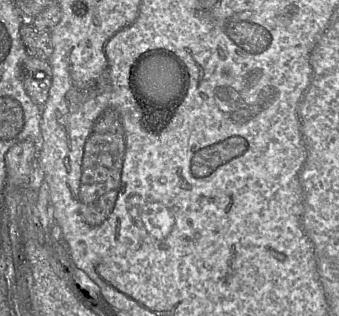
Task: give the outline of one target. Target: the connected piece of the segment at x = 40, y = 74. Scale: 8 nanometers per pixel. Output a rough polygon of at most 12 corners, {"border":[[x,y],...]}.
{"border":[[28,55],[21,64],[25,91],[43,106],[52,83],[47,60]]}

